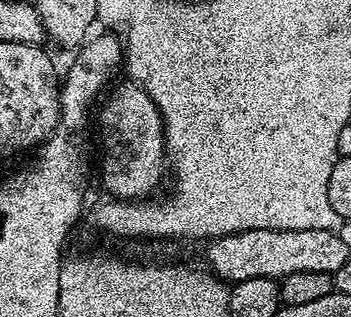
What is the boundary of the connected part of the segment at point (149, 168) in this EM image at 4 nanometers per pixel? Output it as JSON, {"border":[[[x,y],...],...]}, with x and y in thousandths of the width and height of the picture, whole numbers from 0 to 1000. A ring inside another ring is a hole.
{"border":[[[353,259],[325,271],[271,350],[271,401],[276,388],[288,423],[288,577],[319,625],[407,628],[433,618],[459,562],[476,552],[470,388],[410,274]]]}

